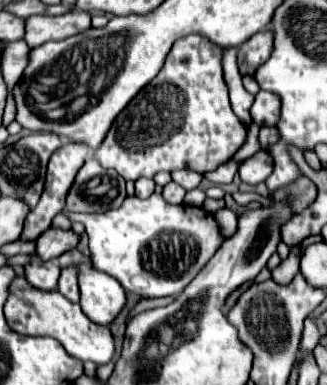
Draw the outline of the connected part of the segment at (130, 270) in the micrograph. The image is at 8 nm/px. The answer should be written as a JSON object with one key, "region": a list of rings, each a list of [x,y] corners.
{"region":[[[159,192],[145,200],[125,198],[119,208],[103,214],[69,214],[69,218],[85,224],[93,266],[117,278],[125,290],[147,298],[183,292],[225,240],[215,216],[205,208],[201,216],[201,208],[167,204]]]}

